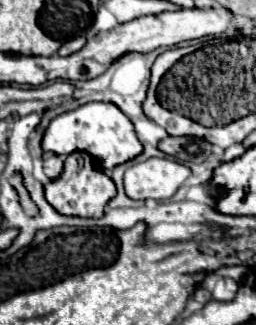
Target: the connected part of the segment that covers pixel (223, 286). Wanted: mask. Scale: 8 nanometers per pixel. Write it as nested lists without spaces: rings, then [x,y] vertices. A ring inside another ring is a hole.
[[[218,278],[212,284],[212,298],[214,300],[232,300],[236,296],[238,284],[232,278]]]

